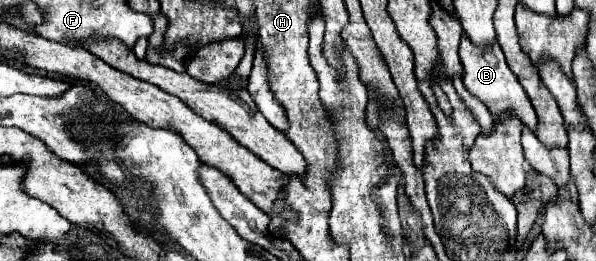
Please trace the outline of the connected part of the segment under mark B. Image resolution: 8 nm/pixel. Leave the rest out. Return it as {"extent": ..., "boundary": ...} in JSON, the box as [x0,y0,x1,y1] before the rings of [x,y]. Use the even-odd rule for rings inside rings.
{"extent":[460,36,538,132],"boundary":[[[464,36],[462,44],[460,44],[460,60],[462,60],[462,66],[464,66],[462,82],[464,82],[466,90],[488,106],[488,110],[490,110],[490,114],[496,122],[500,122],[506,114],[512,114],[512,116],[520,118],[526,128],[536,132],[536,126],[538,126],[536,112],[534,112],[526,92],[518,84],[516,76],[508,68],[504,54],[502,54],[498,44],[496,44],[496,48],[488,48],[488,52],[480,52],[480,48],[472,48],[472,42],[468,42],[466,36]]]}

